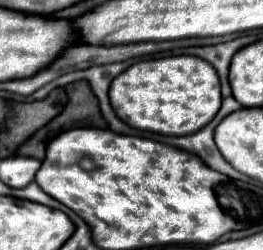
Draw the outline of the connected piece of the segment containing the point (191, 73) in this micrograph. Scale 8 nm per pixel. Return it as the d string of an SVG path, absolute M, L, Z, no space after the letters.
M161 57L139 61L115 77L109 89L109 99L117 117L127 125L181 137L203 129L217 115L221 107L221 85L213 65L199 57Z

